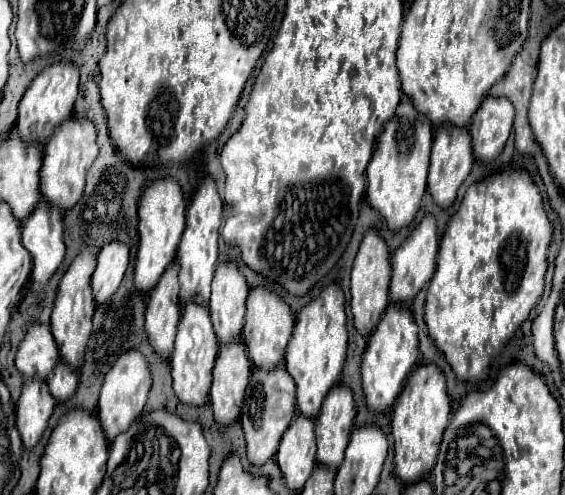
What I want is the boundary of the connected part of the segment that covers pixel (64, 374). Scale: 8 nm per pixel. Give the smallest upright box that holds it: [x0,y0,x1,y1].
[46,363,78,403]

